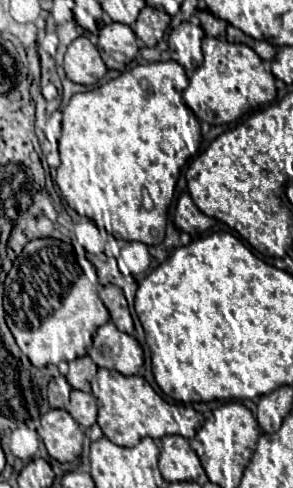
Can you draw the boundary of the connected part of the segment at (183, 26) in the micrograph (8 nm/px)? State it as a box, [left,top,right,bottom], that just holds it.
[169,22,203,74]

